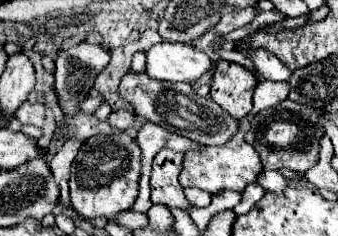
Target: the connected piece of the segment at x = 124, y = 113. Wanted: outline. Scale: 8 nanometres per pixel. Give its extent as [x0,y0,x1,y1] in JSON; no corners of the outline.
[108,110,136,132]

